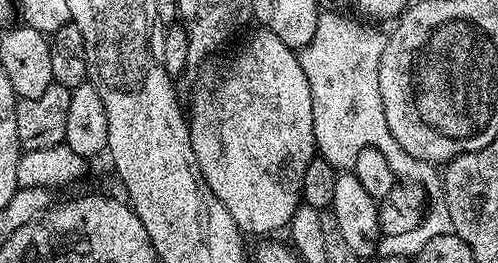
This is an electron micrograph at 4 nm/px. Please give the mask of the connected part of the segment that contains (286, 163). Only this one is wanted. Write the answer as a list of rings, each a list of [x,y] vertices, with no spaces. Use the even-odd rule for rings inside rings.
[[[257,31],[257,34],[230,59],[226,65],[217,65],[209,69],[197,81],[193,89],[193,106],[188,106],[187,117],[189,123],[189,134],[191,135],[191,151],[195,151],[195,159],[199,163],[199,171],[203,171],[203,179],[211,191],[231,211],[231,219],[240,227],[242,234],[265,233],[261,235],[273,235],[276,229],[284,230],[289,221],[295,215],[298,205],[302,204],[301,184],[303,183],[303,171],[307,171],[307,163],[315,156],[317,140],[313,130],[313,100],[311,99],[311,87],[307,75],[301,66],[300,56],[295,49],[287,47],[279,35],[271,35],[268,31]]]

